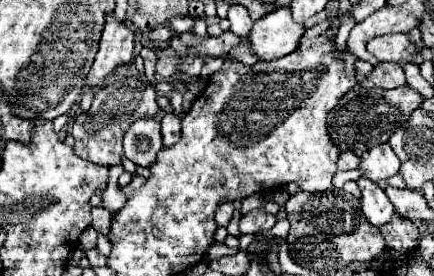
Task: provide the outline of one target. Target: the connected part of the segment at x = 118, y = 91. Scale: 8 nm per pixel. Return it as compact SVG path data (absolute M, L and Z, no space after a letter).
M129 76L129 78L123 78L121 82L117 80L117 82L101 88L93 98L91 108L87 112L79 114L73 122L73 126L71 126L71 134L75 138L73 150L79 156L83 156L83 158L87 158L95 164L103 164L103 166L121 164L123 134L127 132L127 128L135 120L157 116L159 106L155 102L155 98L157 98L155 86L149 86L149 84L141 82L137 76Z

